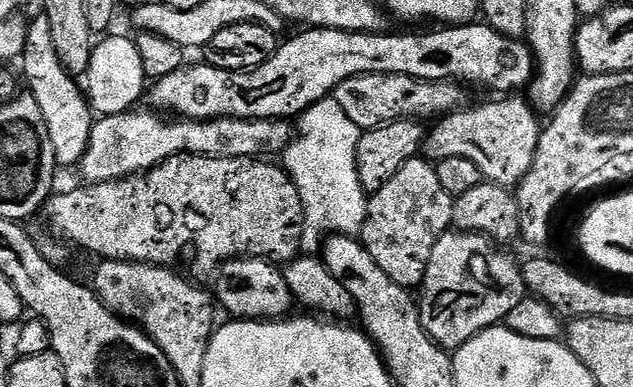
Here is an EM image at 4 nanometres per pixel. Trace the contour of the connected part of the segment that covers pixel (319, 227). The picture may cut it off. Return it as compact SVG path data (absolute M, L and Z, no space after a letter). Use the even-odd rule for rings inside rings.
M335 96L323 98L318 104L299 115L300 130L295 131L294 137L288 143L288 149L283 151L282 165L292 177L292 183L298 188L304 205L304 241L303 249L308 252L316 252L321 249L322 240L334 234L359 235L364 227L364 221L368 215L369 195L364 193L362 184L358 180L358 168L356 167L356 153L358 152L358 140L362 131L346 112L338 104Z

